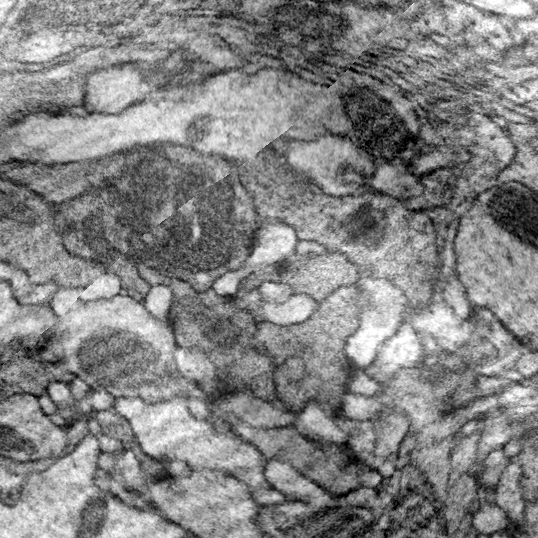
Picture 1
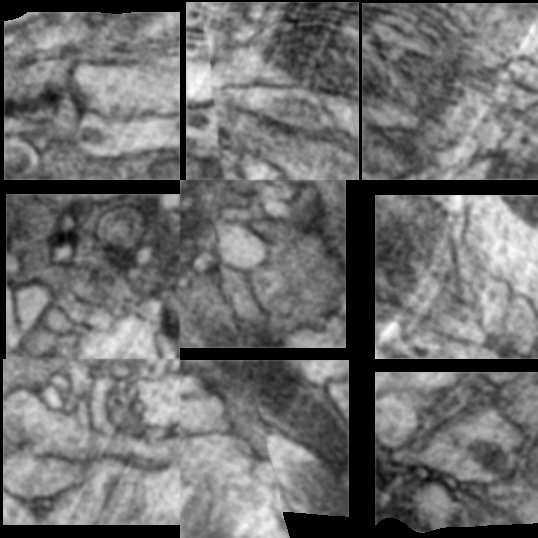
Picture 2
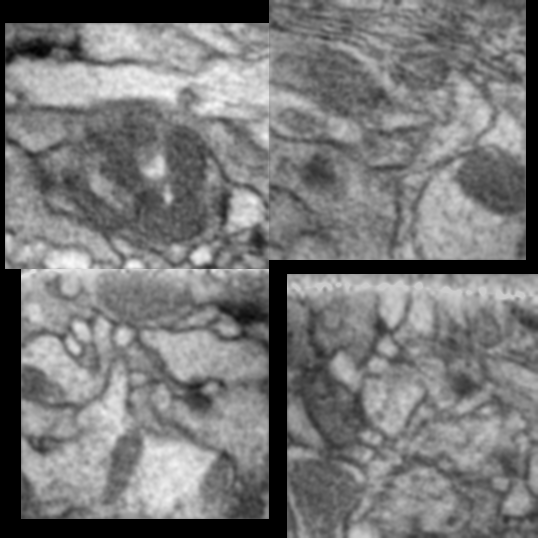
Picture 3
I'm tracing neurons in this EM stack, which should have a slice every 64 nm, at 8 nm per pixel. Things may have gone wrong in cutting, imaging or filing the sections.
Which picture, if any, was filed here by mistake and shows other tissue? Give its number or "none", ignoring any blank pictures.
none

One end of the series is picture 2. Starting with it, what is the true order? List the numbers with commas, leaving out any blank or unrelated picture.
2, 3, 1

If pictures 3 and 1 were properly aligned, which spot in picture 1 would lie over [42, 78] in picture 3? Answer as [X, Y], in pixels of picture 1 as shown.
[59, 135]

